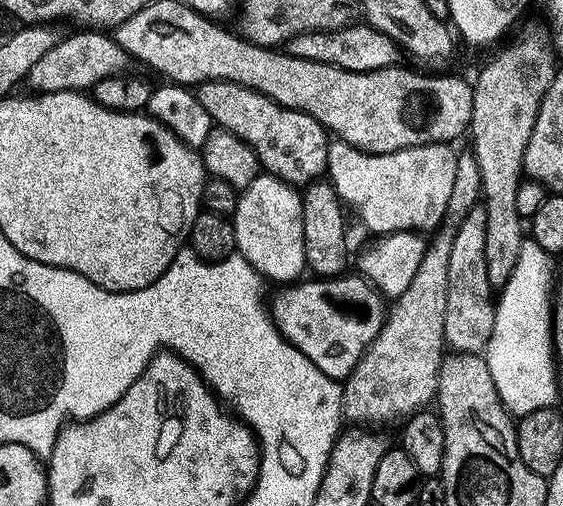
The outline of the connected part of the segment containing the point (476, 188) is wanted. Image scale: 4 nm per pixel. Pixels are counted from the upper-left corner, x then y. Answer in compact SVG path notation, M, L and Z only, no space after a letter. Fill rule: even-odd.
M471 151L460 152L457 157L457 173L453 184L453 193L449 196L447 216L438 226L437 232L427 241L427 250L421 259L420 267L403 294L394 298L395 305L386 310L383 326L373 339L357 367L342 382L343 407L342 420L355 427L387 427L394 421L402 422L412 413L420 412L436 400L439 392L439 368L445 356L445 303L449 303L449 251L453 251L453 239L469 211L481 201L481 175Z

